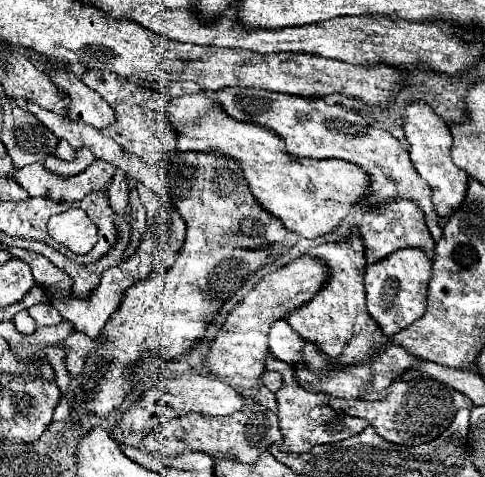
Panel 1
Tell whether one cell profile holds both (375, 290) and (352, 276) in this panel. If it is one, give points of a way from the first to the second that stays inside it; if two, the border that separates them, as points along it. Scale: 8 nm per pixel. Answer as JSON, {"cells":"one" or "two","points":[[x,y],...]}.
{"cells":"two","points":[[367,264],[363,278],[366,294],[366,307],[368,308],[368,313],[372,315],[374,321],[380,326],[380,329],[387,336],[389,336]]}

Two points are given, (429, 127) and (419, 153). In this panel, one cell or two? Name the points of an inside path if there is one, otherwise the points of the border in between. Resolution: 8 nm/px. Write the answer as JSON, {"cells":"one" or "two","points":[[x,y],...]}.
{"cells":"one","points":[[419,138]]}

